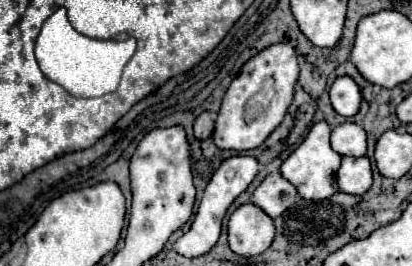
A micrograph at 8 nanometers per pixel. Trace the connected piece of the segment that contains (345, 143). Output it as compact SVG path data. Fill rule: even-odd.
M343 122L331 134L331 146L341 156L365 156L367 152L367 134L363 126L355 122Z

